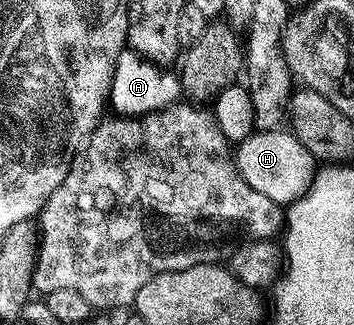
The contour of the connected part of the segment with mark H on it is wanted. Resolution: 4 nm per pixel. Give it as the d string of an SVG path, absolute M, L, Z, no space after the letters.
M288 130L256 131L235 148L235 167L243 182L251 186L251 190L271 198L271 202L278 206L288 206L305 195L305 189L315 174L313 164L315 157Z

